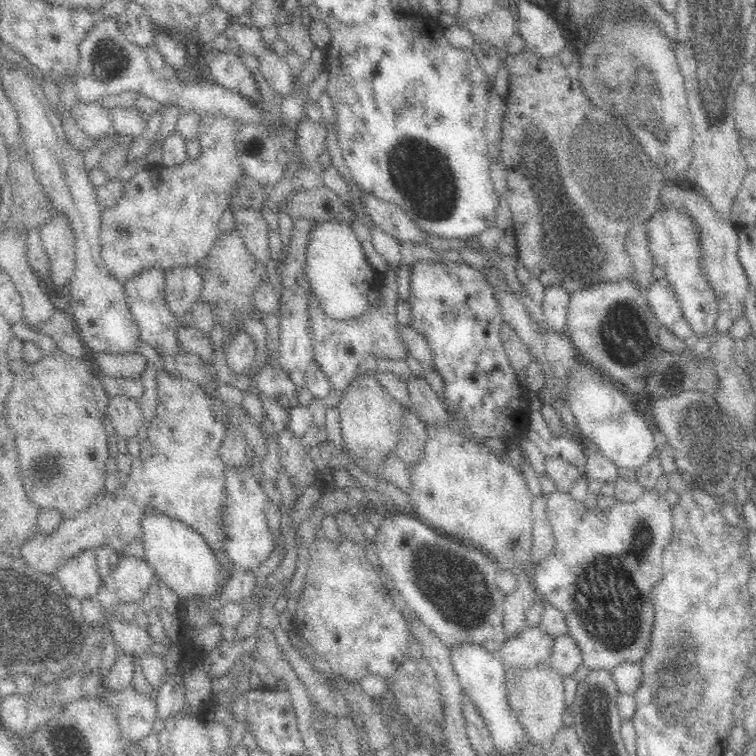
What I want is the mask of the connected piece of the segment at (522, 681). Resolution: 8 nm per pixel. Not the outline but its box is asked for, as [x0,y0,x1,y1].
[505,666,564,749]

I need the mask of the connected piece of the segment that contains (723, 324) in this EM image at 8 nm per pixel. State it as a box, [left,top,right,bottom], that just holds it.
[660,183,749,333]

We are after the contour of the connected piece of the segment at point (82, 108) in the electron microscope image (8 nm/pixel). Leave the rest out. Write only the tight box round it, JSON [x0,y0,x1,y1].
[69,98,112,140]

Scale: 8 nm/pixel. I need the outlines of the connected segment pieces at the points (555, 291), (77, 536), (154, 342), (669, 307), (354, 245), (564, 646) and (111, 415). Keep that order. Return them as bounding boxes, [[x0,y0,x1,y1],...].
[[541,285,570,334],[21,371,237,582],[123,264,181,362],[646,275,691,342],[305,216,383,320],[546,634,582,676],[107,396,144,444]]

